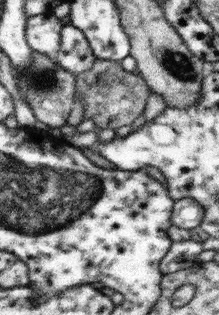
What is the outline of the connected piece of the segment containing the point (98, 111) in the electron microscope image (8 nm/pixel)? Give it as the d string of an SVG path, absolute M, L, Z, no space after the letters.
M95 60L93 68L77 74L75 78L75 100L85 101L84 119L95 121L99 129L118 129L131 125L133 121L144 115L147 98L151 94L144 78L139 74L127 72L120 61Z

